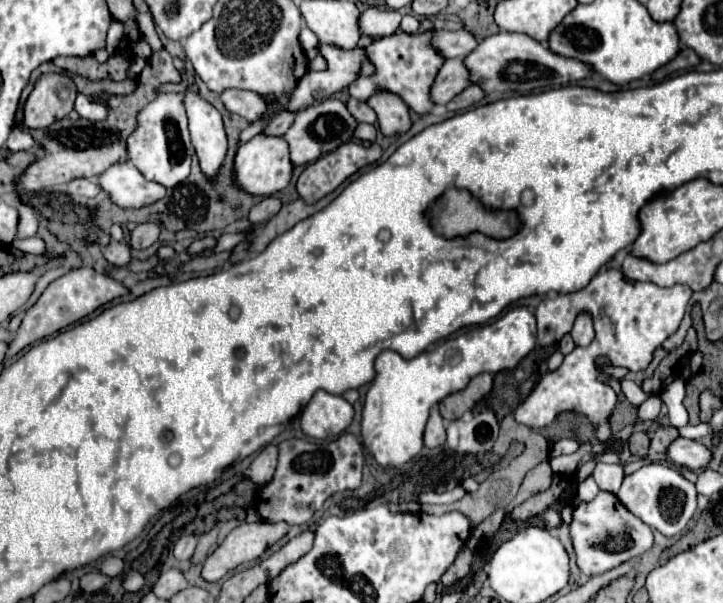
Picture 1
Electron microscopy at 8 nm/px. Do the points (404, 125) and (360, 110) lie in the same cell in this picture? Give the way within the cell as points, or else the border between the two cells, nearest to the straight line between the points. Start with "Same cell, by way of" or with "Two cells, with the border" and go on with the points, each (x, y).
Two cells, with the border (367, 102), (369, 104), (369, 107), (371, 107), (371, 109), (373, 109), (373, 111), (375, 111), (375, 113), (377, 114), (377, 125)

